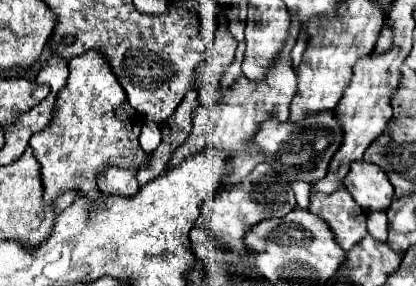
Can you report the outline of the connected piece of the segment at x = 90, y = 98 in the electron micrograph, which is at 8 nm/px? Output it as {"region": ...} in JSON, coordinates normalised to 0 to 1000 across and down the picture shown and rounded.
{"region":[[[228,175],[173,203],[166,266],[149,322],[139,322],[135,406],[111,462],[72,483],[72,517],[96,573],[106,643],[106,713],[135,706],[149,678],[178,664],[183,685],[207,685],[216,706],[245,699],[236,615],[260,580],[327,587],[351,538],[337,524],[332,476],[346,434],[341,406],[313,378],[293,301],[269,259],[255,203]]]}

